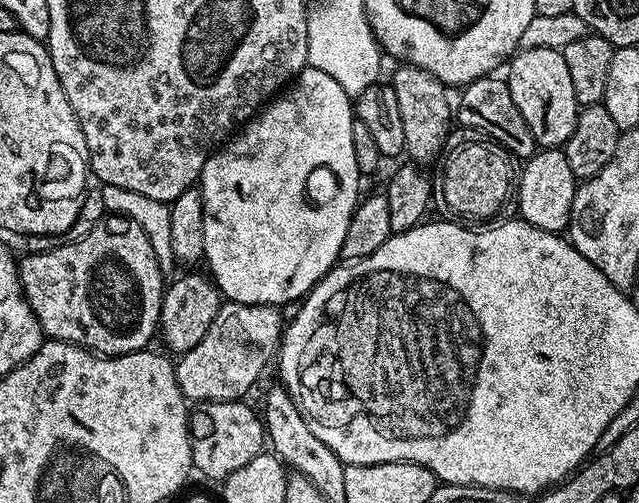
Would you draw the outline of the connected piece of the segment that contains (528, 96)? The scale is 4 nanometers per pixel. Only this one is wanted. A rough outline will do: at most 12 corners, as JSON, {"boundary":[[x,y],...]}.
{"boundary":[[519,49],[505,80],[536,142],[566,146],[581,106],[562,52]]}

